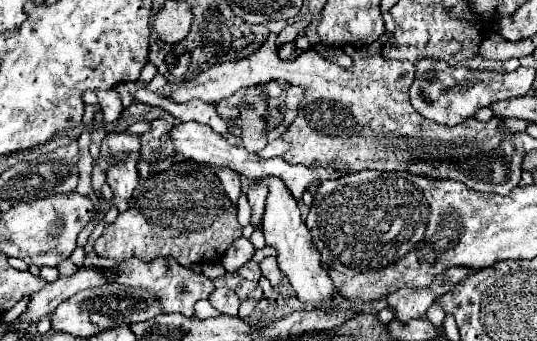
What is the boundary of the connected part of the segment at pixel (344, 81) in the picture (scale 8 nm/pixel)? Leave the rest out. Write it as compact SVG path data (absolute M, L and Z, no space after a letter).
M269 35L267 41L249 57L211 65L195 79L181 83L171 93L171 99L175 103L187 103L191 99L219 103L241 87L267 85L273 77L277 81L297 85L305 91L305 97L299 107L299 115L281 137L291 143L291 149L283 159L287 163L301 165L337 165L337 169L345 169L347 173L363 169L403 171L407 161L465 161L469 155L497 149L499 141L505 139L505 133L499 131L501 119L497 117L487 123L469 119L457 127L437 125L435 121L421 117L409 105L409 85L413 83L415 67L409 61L383 59L381 47L385 39L387 35L373 45L345 49L353 59L353 67L343 69L323 59L315 49L307 49L295 61L283 61L279 59L273 35Z

